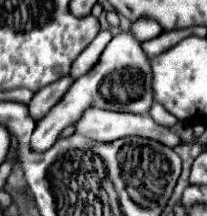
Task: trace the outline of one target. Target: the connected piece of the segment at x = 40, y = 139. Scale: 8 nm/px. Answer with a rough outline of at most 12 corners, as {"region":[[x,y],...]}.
{"region":[[120,32],[98,64],[36,122],[48,150],[86,108],[148,114],[152,72],[140,42]]}

